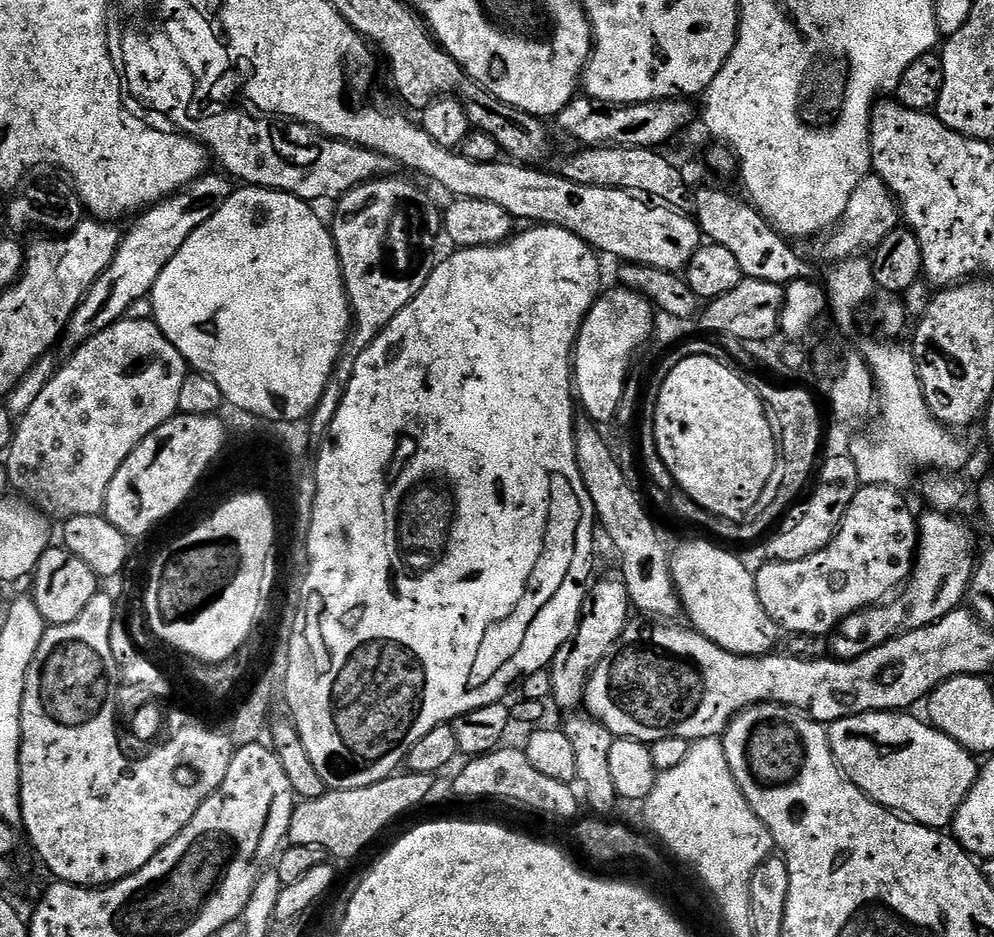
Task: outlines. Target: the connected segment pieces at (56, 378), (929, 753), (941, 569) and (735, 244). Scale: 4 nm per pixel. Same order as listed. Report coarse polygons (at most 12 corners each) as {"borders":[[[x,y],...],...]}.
{"borders":[[[118,320],[19,417],[8,483],[99,516],[118,466],[180,412],[190,371]],[[904,710],[827,725],[864,793],[947,829],[978,760]],[[949,513],[918,520],[912,575],[831,633],[853,660],[965,603],[978,560]],[[702,188],[694,219],[747,279],[817,277],[745,199]]]}

